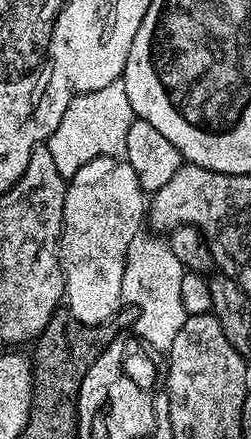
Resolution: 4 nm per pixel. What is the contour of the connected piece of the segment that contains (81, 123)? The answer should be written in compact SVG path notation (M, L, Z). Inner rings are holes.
M121 80L108 83L108 87L100 87L100 91L81 93L72 103L68 103L68 111L64 111L64 119L60 119L60 127L48 142L52 151L52 159L56 163L56 171L69 179L97 157L122 157L126 151L128 127L136 120L132 111L132 103L128 103L128 91Z

